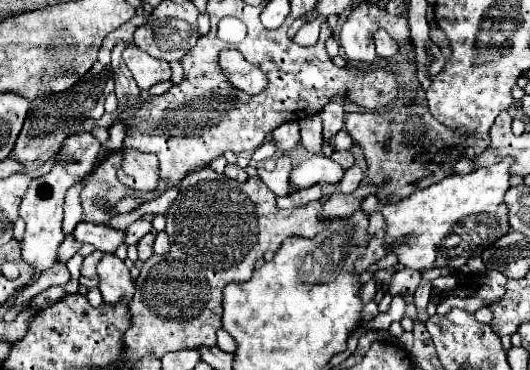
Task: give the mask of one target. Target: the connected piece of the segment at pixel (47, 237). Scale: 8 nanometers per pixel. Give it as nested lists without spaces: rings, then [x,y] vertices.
[[[77,132],[69,138],[65,138],[65,142],[63,142],[63,146],[61,146],[61,150],[55,158],[53,168],[45,176],[39,176],[39,178],[31,180],[27,192],[21,200],[19,216],[27,224],[21,256],[29,264],[33,264],[35,272],[43,272],[43,270],[49,270],[53,266],[55,256],[57,256],[57,248],[65,240],[65,232],[61,228],[65,194],[73,184],[81,182],[81,178],[93,170],[99,148],[101,148],[101,142],[91,132]]]

